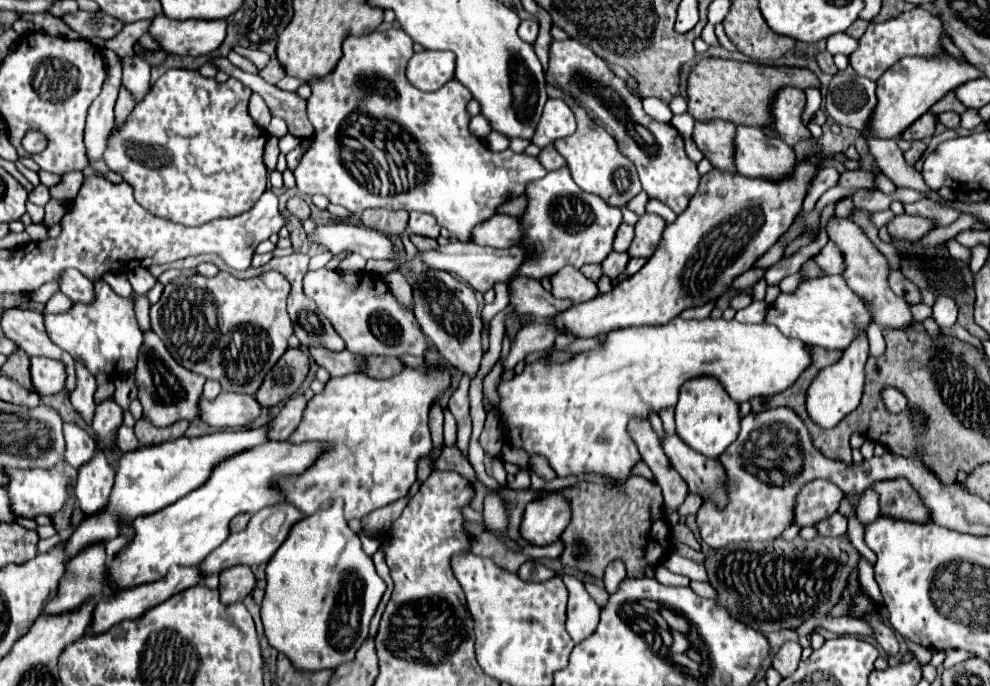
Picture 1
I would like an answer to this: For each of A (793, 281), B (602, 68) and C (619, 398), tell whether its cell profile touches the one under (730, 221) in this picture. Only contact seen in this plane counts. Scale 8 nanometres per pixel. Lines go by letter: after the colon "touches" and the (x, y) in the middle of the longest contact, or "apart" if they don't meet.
A: apart
B: touches (692, 197)
C: touches (641, 325)

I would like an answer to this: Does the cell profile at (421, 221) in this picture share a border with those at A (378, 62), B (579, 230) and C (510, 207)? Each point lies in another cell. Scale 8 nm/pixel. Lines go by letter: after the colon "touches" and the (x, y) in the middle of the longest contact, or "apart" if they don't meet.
A: touches (427, 213)
B: apart
C: apart

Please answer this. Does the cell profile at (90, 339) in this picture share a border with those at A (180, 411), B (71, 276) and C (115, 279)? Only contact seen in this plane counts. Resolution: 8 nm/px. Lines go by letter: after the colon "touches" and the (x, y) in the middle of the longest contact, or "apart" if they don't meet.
A: touches (138, 351)
B: touches (93, 300)
C: touches (113, 289)

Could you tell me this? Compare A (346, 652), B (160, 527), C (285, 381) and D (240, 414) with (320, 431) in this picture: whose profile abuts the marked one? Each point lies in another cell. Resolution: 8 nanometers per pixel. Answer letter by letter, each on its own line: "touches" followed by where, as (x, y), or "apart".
A: touches (327, 504)
B: touches (303, 470)
C: apart
D: apart

